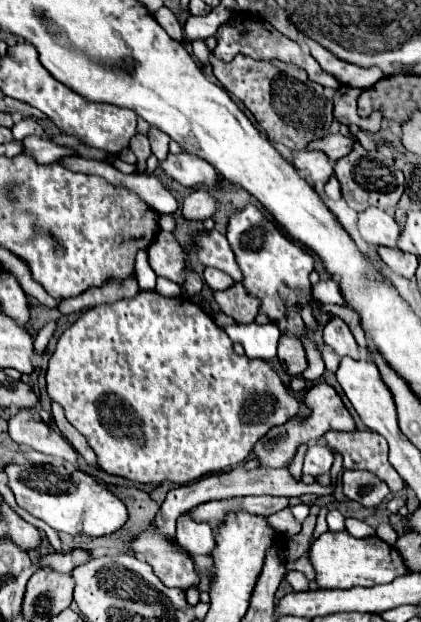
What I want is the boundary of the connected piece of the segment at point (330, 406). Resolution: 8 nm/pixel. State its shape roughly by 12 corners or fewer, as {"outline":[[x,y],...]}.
{"outline":[[320,382],[290,422],[254,444],[260,466],[284,468],[328,430],[354,432],[340,394]]}

